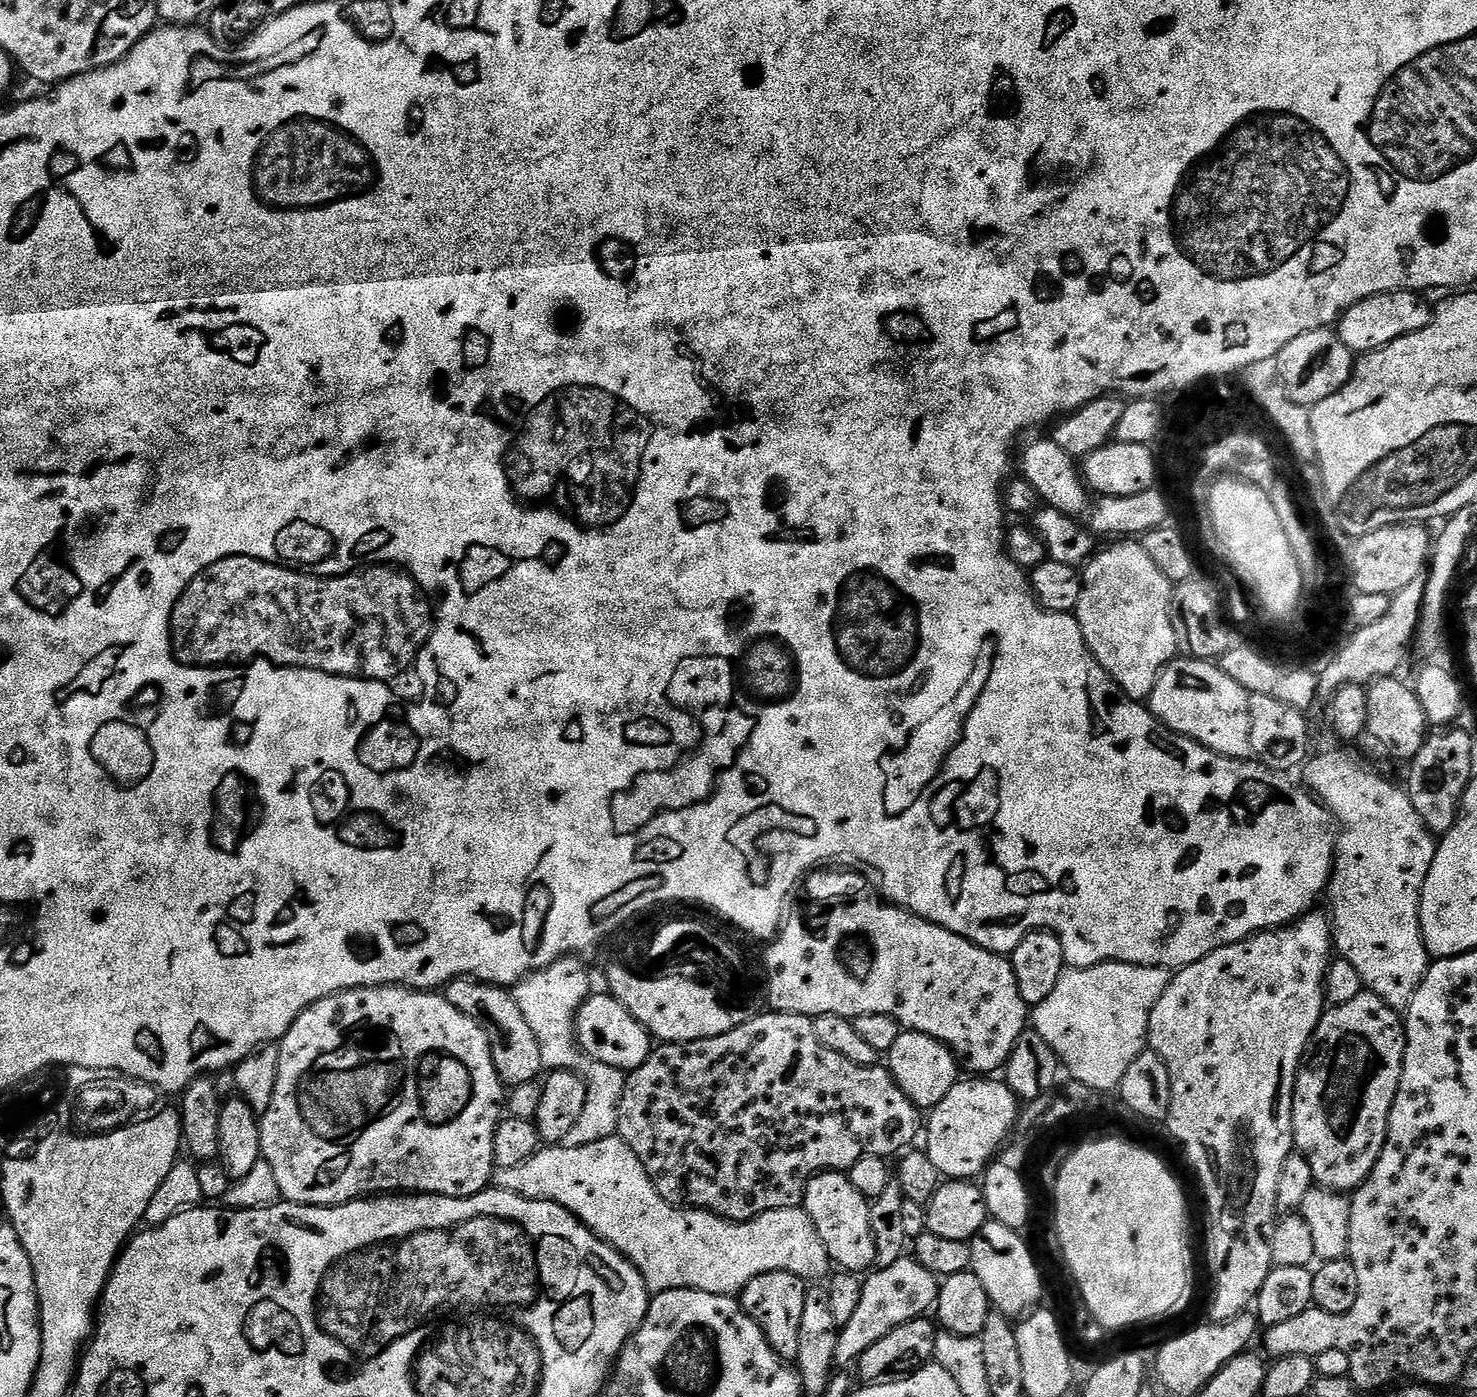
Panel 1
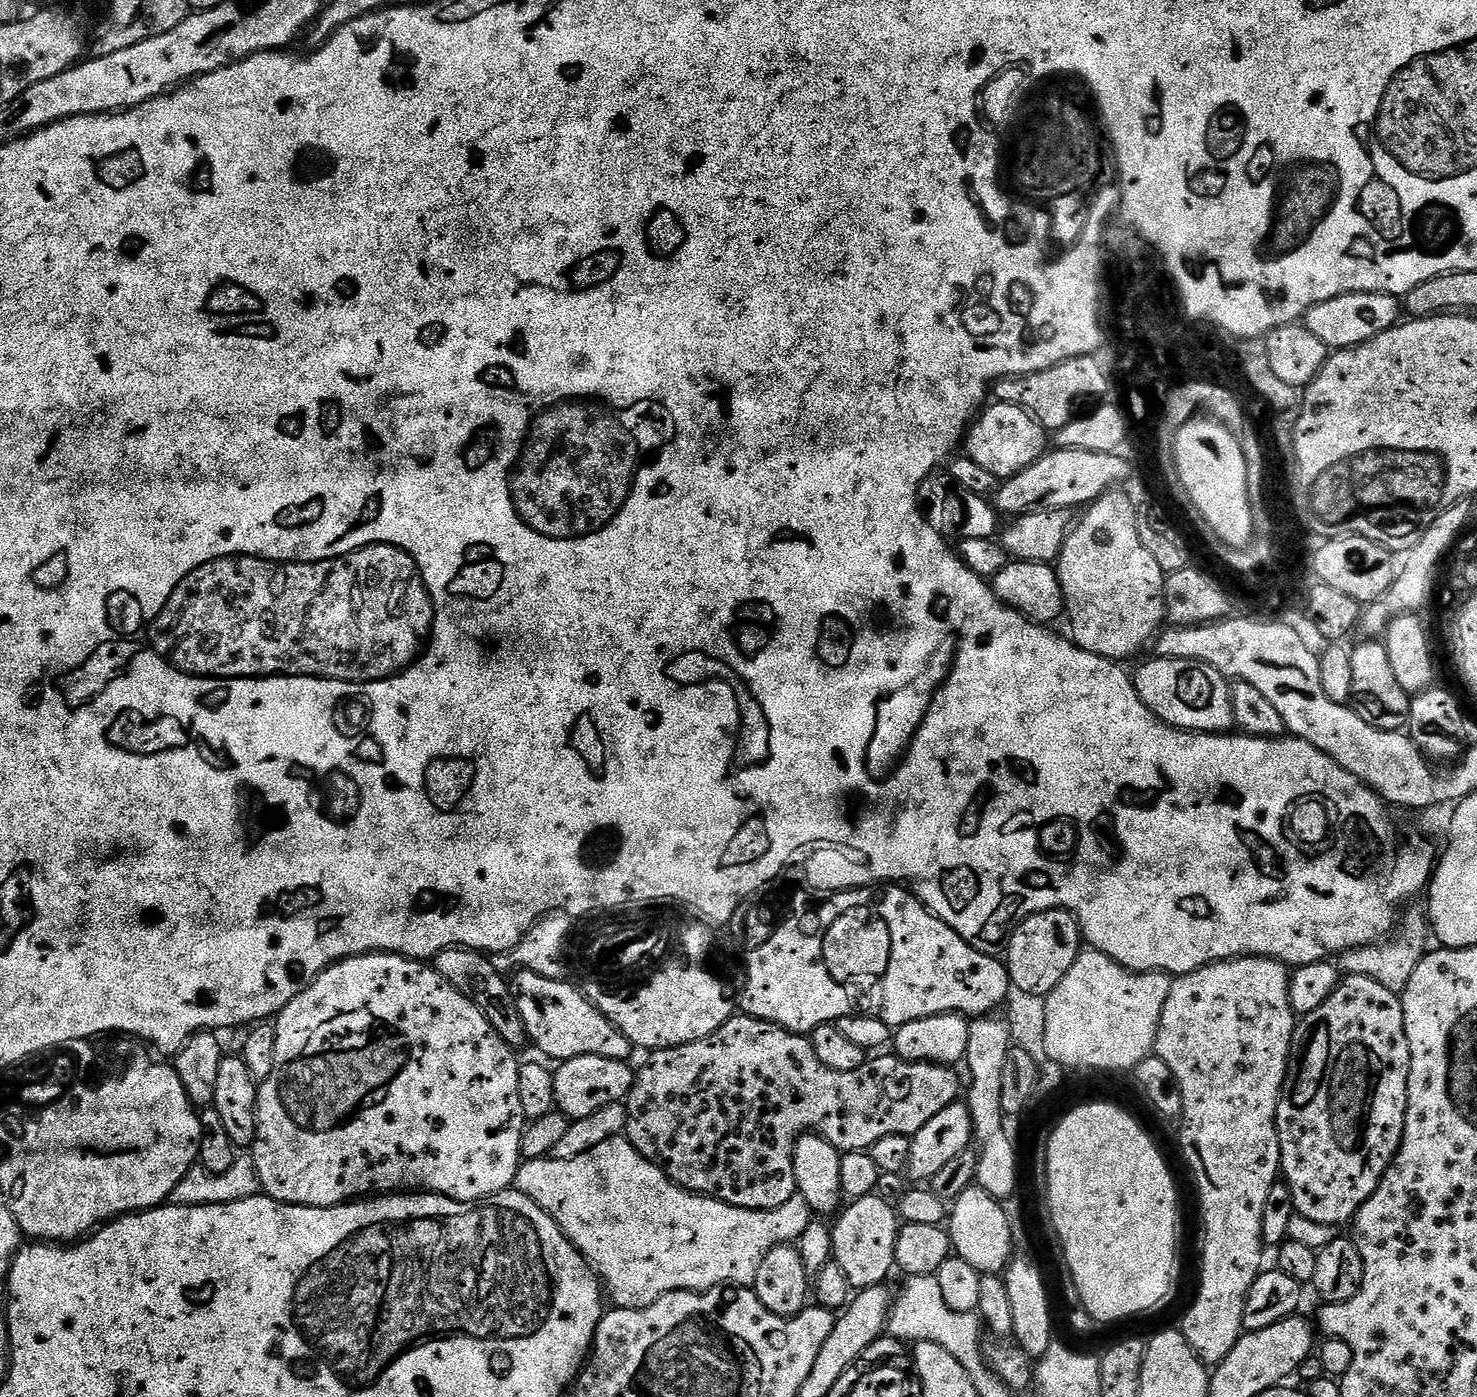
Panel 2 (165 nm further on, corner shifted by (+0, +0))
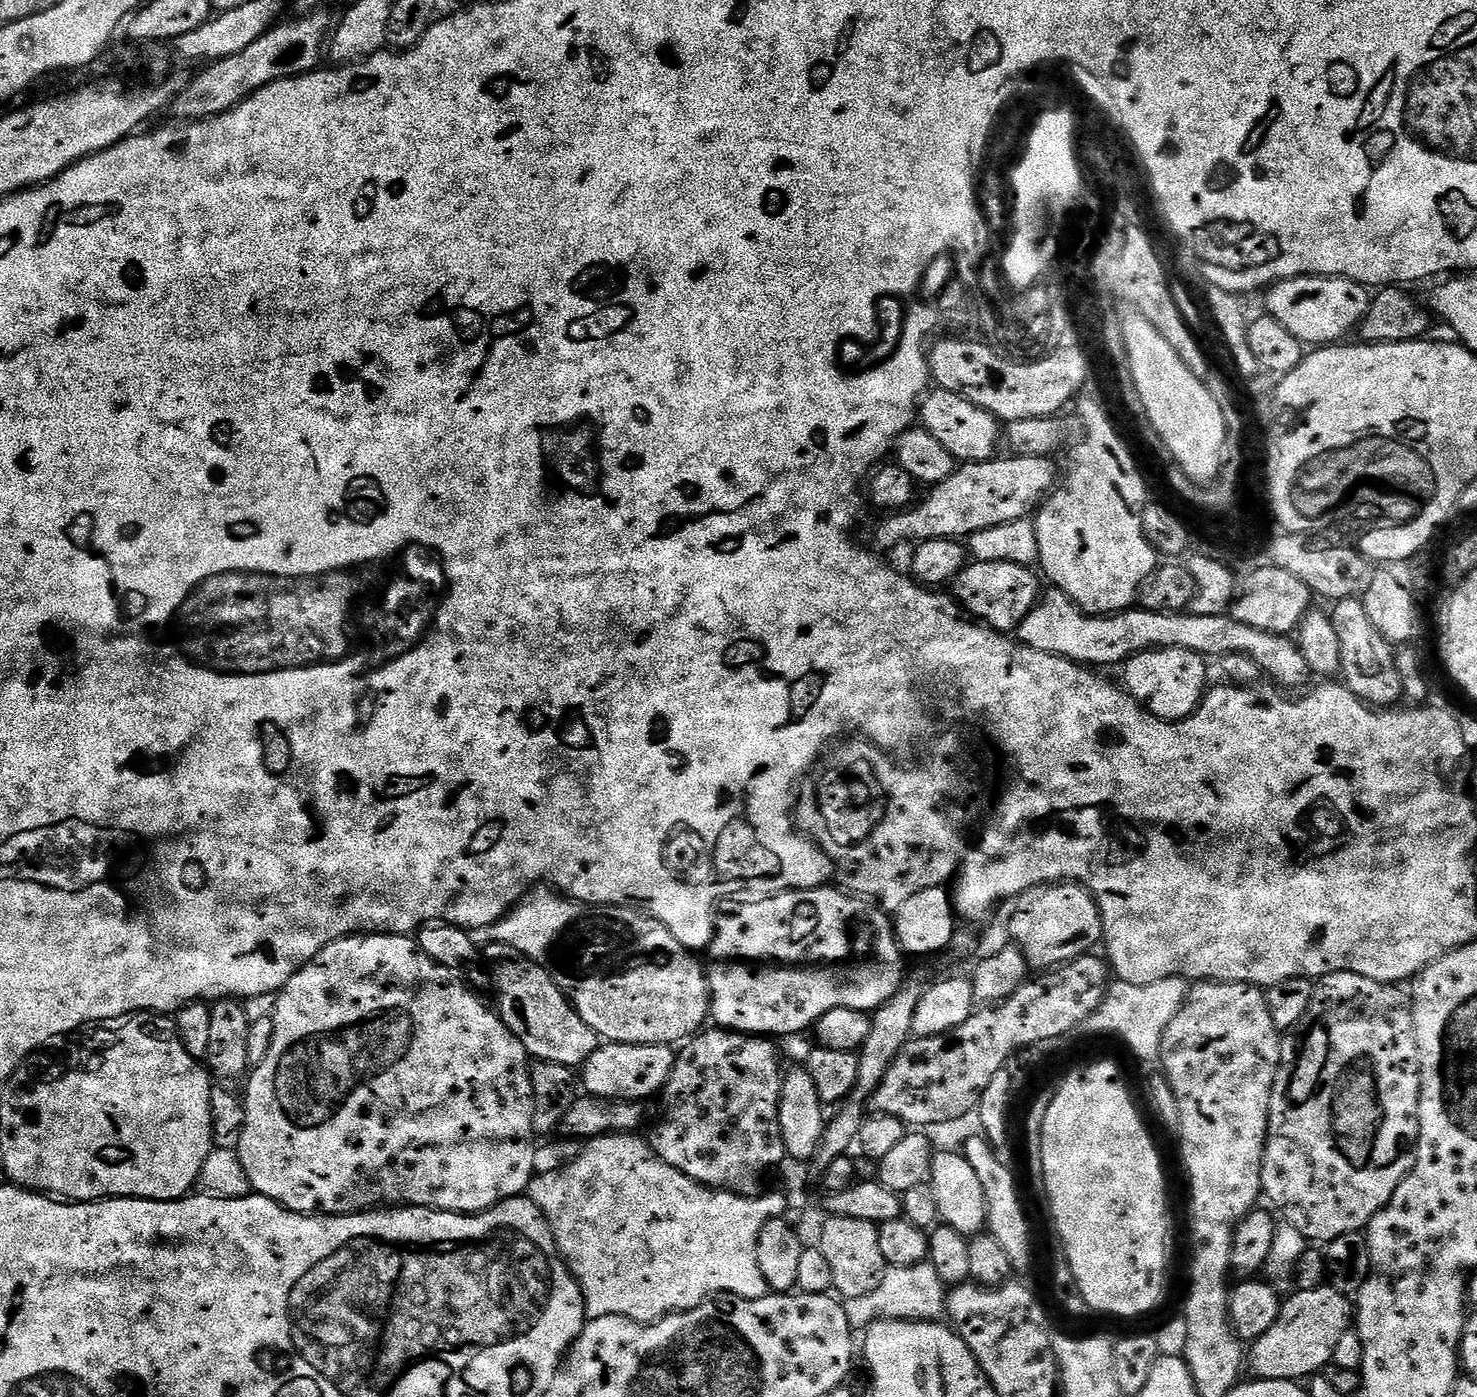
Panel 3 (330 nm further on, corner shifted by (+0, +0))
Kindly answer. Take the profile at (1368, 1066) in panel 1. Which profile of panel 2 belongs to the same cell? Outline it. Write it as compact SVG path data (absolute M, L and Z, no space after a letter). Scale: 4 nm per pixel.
M1345 975L1340 985L1312 1013L1299 1017L1296 1032L1292 1036L1292 1056L1288 1060L1288 1073L1280 1091L1280 1101L1276 1111L1276 1129L1280 1143L1280 1171L1283 1183L1287 1184L1294 1198L1296 1215L1310 1218L1333 1226L1347 1225L1355 1217L1356 1211L1378 1190L1392 1159L1398 1154L1402 1134L1406 1126L1406 1106L1408 1105L1408 1079L1410 1078L1410 1042L1406 1042L1406 1022L1404 1021L1404 1002L1397 993L1386 990L1374 982L1374 978Z

